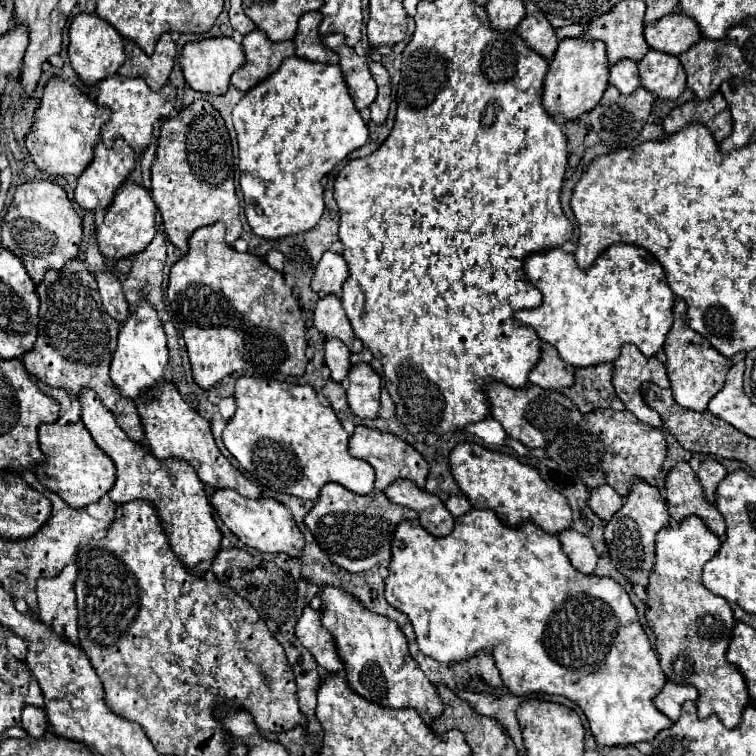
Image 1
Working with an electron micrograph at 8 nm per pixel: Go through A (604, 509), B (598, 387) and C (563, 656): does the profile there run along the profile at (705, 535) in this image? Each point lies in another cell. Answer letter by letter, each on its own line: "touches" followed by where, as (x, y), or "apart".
A: apart
B: apart
C: touches (660, 664)

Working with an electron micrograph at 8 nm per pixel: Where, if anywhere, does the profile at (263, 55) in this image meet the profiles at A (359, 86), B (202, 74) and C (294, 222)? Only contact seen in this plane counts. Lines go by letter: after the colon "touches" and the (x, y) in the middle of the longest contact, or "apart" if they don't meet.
A: apart
B: touches (241, 65)
C: touches (270, 74)

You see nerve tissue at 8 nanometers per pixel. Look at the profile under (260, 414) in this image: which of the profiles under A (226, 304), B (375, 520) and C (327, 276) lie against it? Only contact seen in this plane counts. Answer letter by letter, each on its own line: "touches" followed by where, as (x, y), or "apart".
A: touches (257, 377)
B: touches (344, 487)
C: apart

